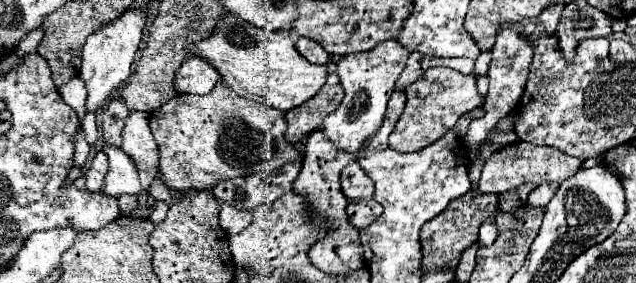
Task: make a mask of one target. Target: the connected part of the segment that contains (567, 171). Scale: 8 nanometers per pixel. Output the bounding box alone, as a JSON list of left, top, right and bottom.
[478,141,582,195]

